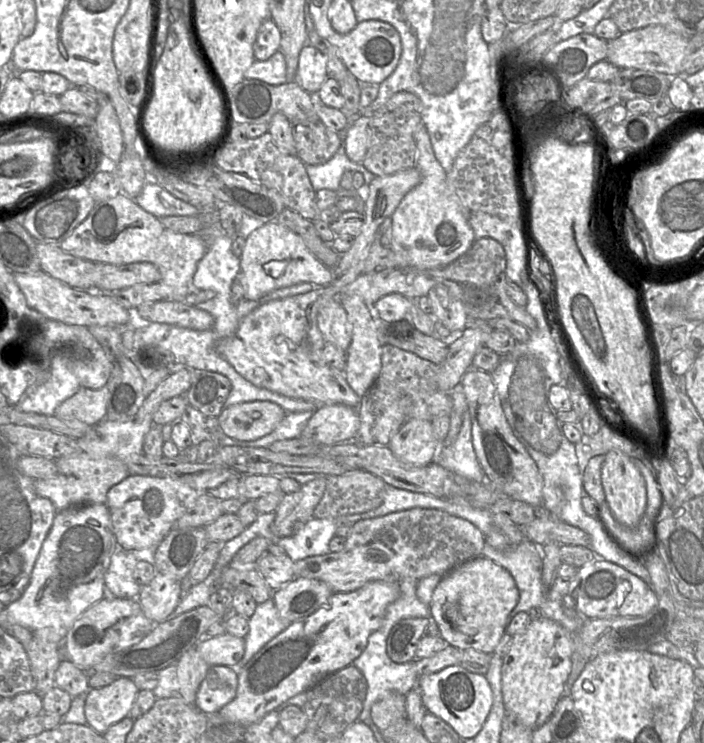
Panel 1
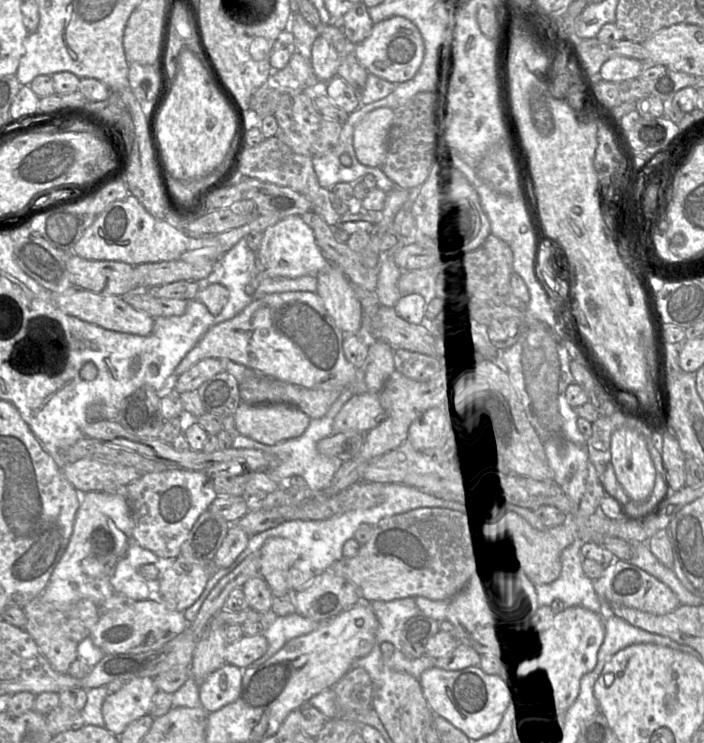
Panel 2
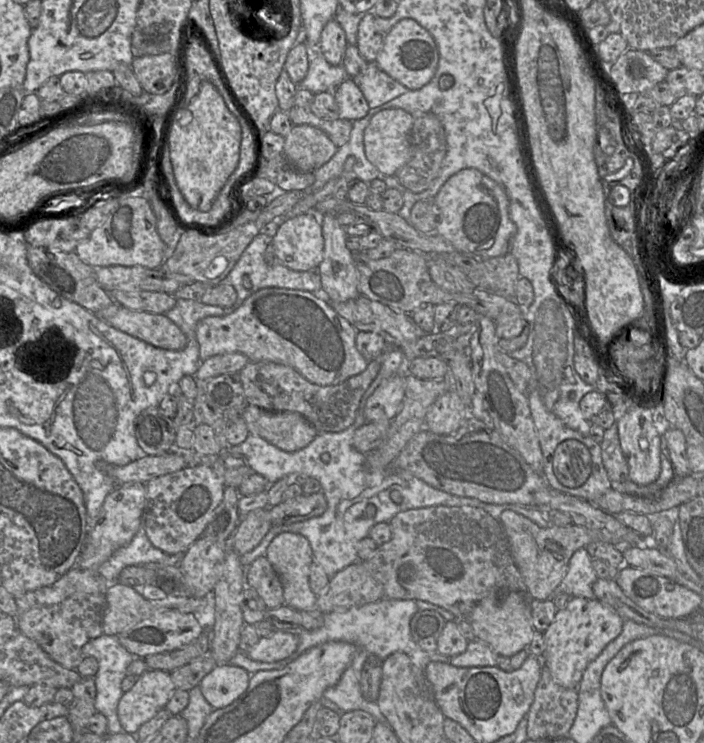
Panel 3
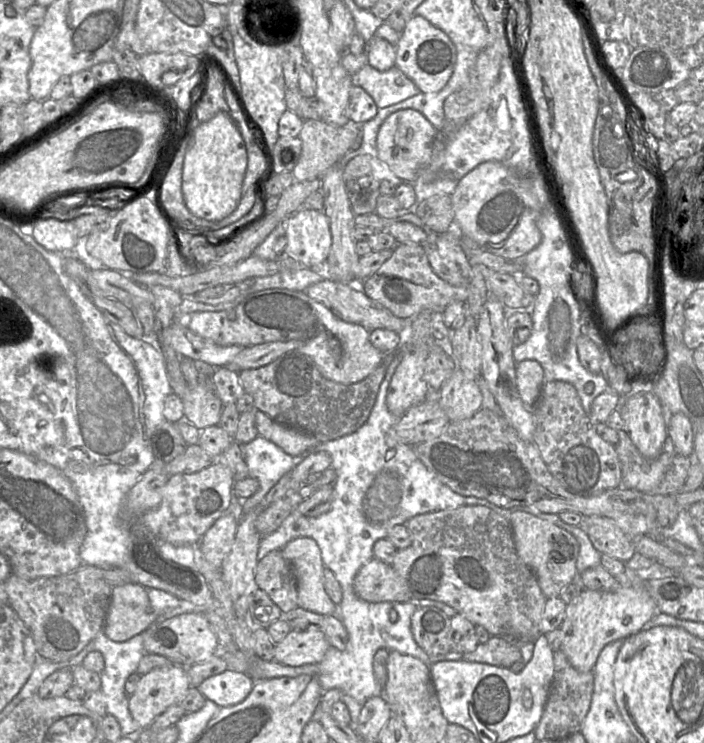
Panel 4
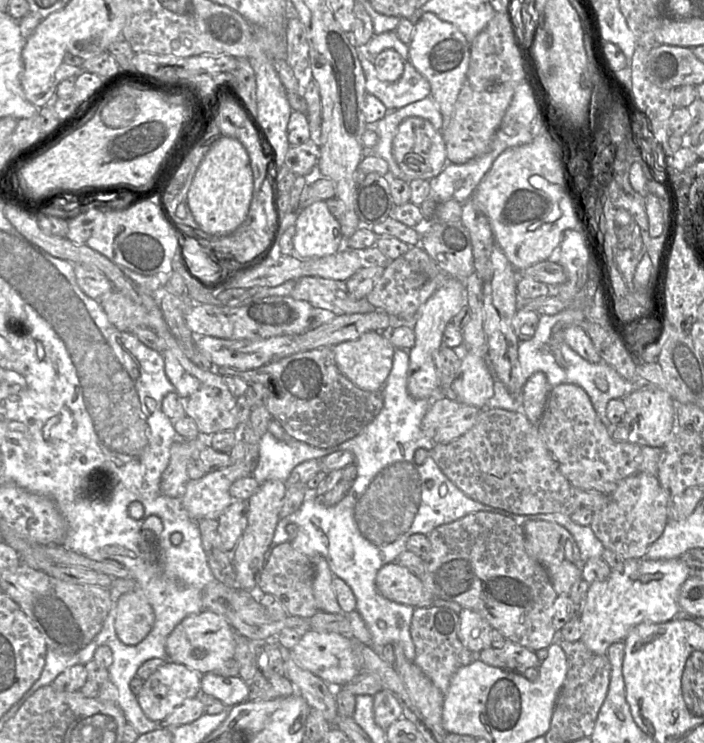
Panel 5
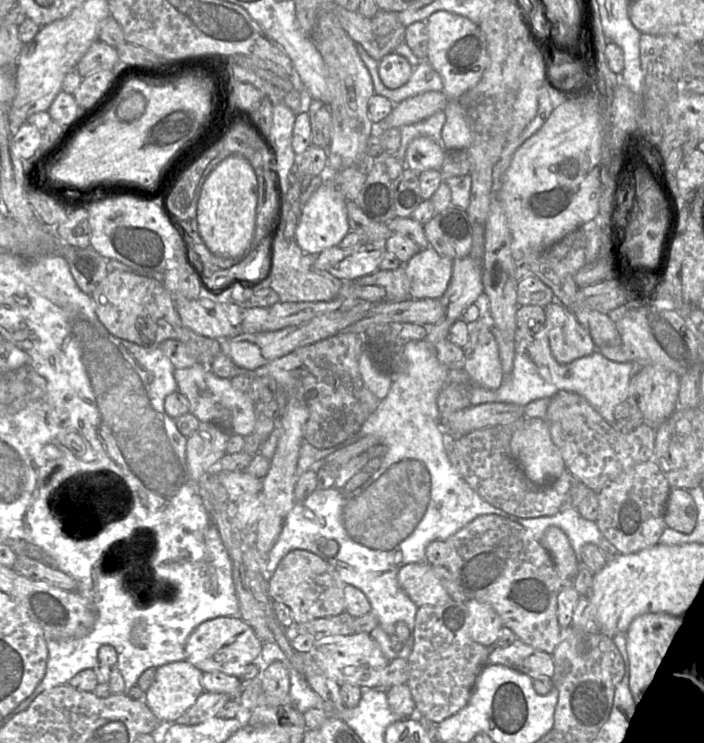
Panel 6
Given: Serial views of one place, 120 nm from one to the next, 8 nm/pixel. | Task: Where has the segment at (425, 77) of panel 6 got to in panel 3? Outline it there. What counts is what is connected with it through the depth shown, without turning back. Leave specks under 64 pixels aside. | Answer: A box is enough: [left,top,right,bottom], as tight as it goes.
[352,62,409,108]

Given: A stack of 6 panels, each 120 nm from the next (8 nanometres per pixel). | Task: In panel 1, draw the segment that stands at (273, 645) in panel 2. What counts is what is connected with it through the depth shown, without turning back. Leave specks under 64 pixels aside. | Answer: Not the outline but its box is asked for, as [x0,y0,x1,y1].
[241,599,290,664]

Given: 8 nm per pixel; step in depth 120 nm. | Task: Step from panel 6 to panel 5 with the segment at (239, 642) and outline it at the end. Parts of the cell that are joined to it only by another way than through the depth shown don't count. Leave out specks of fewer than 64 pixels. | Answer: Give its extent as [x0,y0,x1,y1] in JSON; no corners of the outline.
[166,610,235,675]

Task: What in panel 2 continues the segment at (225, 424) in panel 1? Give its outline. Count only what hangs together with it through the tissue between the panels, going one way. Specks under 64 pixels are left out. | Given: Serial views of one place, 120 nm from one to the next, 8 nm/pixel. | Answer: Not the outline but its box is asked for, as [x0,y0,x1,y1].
[234,403,311,445]

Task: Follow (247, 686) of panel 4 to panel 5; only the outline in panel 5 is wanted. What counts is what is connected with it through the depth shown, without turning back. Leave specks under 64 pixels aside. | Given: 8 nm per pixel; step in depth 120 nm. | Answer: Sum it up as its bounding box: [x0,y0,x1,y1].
[201,673,249,708]

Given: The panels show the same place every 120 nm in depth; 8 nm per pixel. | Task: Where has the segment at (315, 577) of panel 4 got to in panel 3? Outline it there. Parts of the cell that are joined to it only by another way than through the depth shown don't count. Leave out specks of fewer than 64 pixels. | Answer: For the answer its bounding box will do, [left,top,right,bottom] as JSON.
[265,533,319,611]

